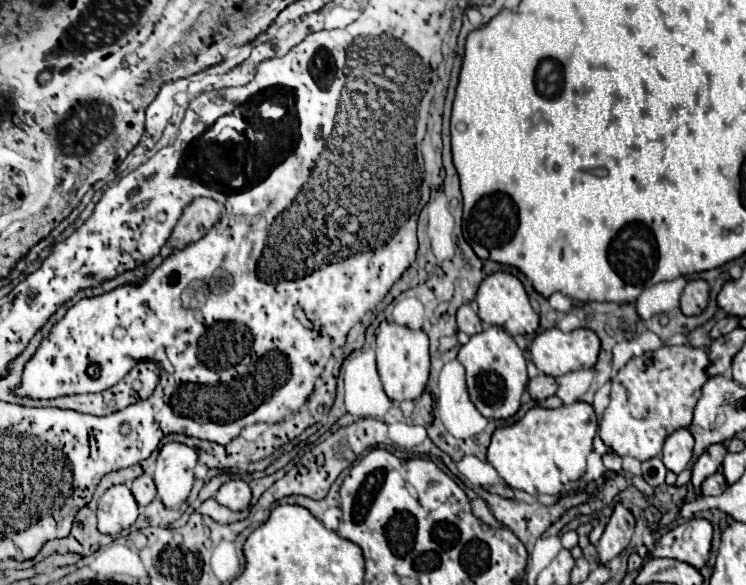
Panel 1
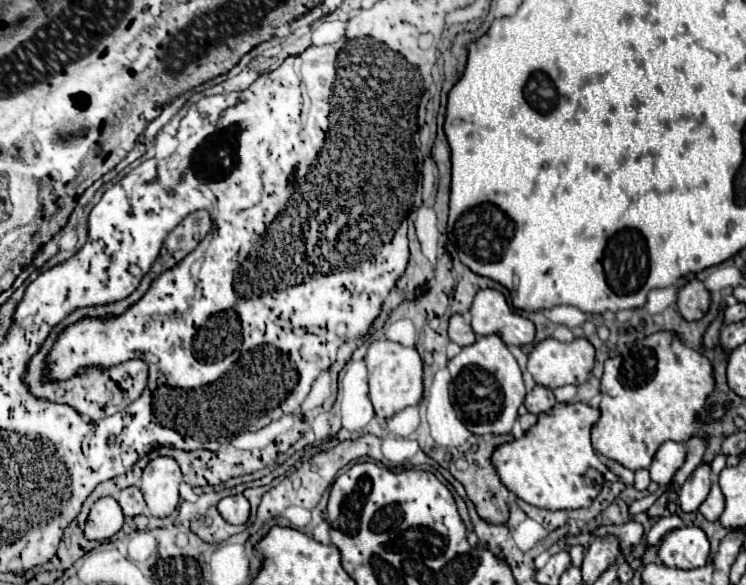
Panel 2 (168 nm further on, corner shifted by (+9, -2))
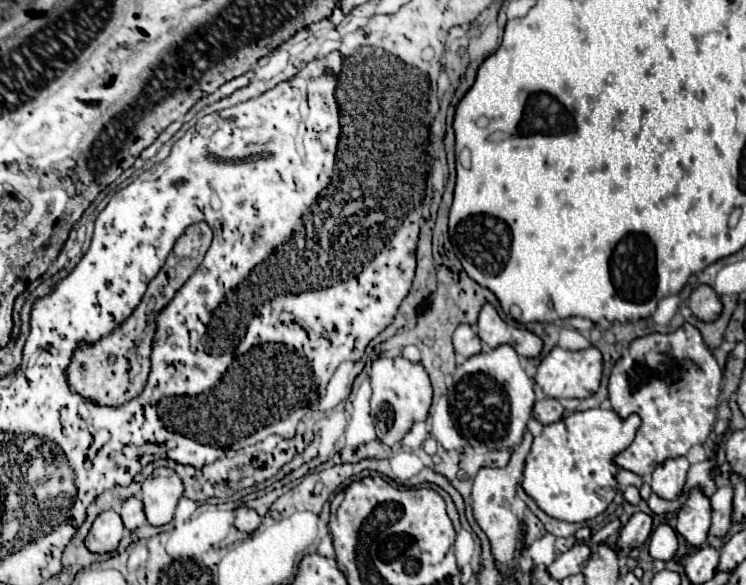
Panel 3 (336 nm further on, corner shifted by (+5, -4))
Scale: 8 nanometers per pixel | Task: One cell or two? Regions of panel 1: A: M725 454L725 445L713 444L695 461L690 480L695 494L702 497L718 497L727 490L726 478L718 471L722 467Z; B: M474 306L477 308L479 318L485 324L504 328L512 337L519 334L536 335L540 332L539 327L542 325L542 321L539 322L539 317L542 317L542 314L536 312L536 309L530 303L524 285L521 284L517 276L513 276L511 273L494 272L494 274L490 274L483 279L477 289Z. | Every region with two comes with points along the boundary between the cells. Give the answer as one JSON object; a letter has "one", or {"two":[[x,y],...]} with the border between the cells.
{"A":{"two":[[717,471],[709,475],[702,482],[701,495]]},"B":"one"}

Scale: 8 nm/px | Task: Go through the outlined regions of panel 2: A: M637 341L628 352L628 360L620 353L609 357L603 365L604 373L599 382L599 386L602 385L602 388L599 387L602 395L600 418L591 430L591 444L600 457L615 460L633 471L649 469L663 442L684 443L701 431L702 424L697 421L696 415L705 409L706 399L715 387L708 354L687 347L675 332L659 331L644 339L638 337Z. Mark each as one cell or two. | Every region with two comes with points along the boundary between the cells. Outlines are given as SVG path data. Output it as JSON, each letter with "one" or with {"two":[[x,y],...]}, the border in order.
{"A":"one"}

